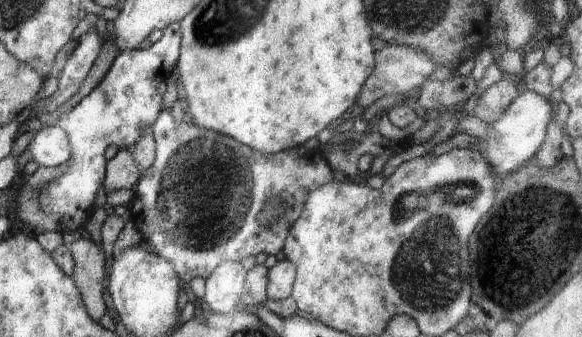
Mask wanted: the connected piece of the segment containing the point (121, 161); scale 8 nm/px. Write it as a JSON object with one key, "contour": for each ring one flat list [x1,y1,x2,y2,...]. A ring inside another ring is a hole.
{"contour":[[121,149,110,159,106,171,105,187,108,194,112,190,130,190,139,182,141,172,133,159,133,153]]}

